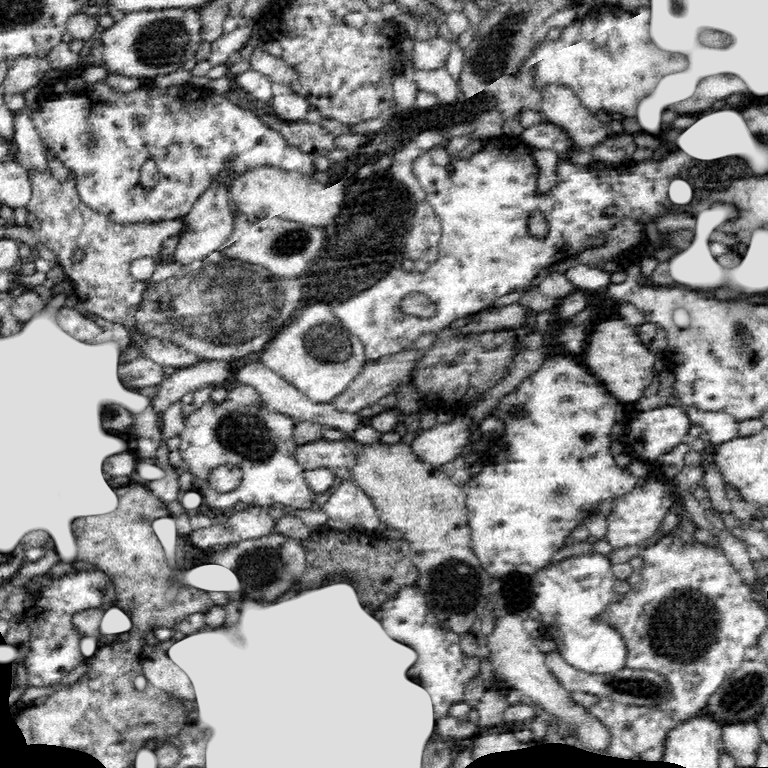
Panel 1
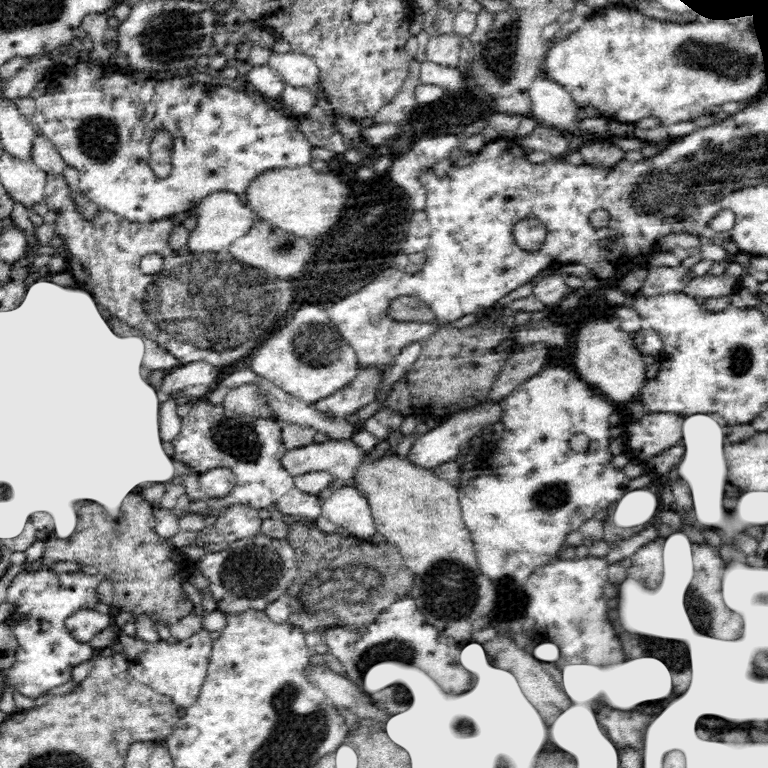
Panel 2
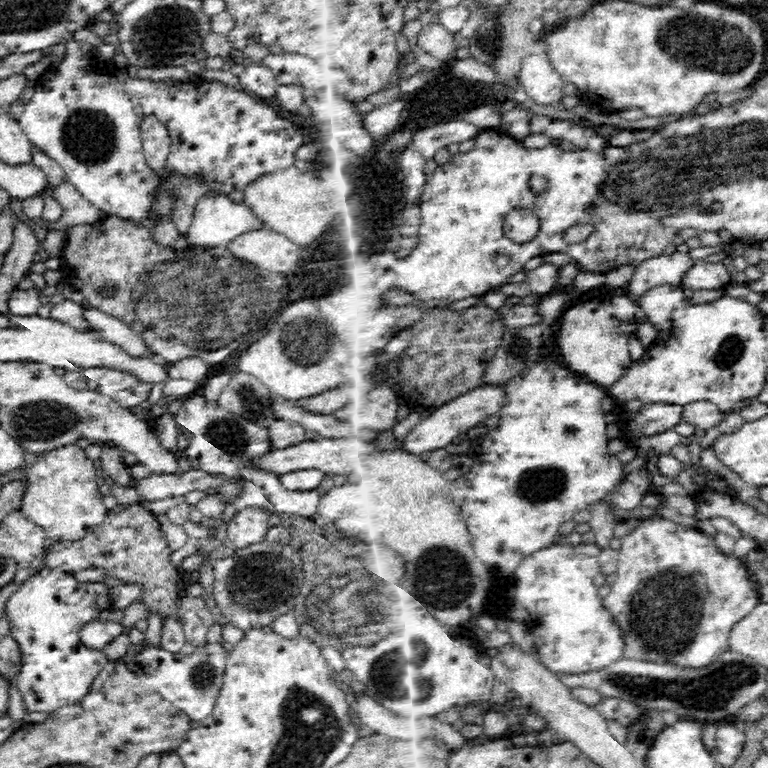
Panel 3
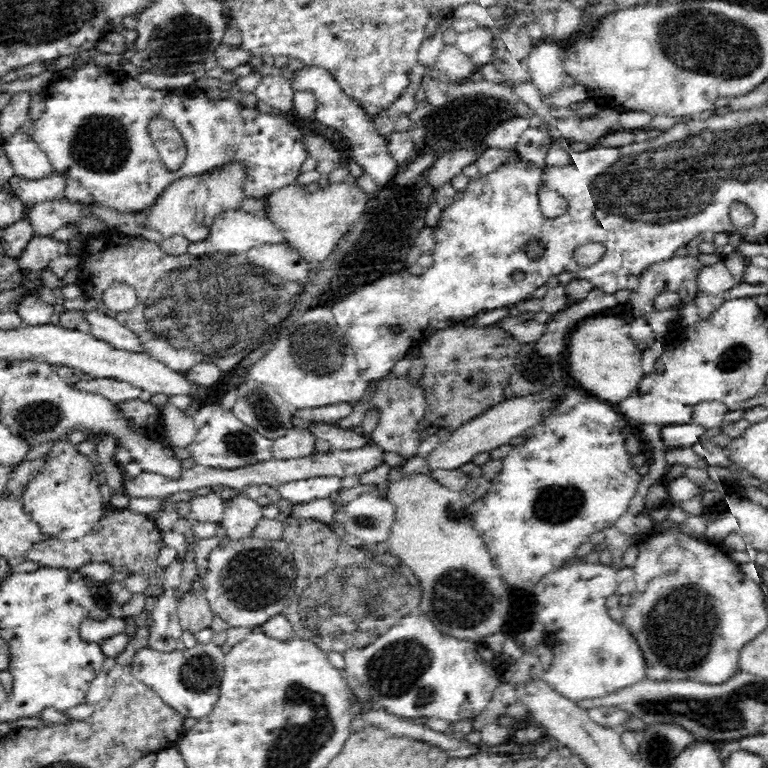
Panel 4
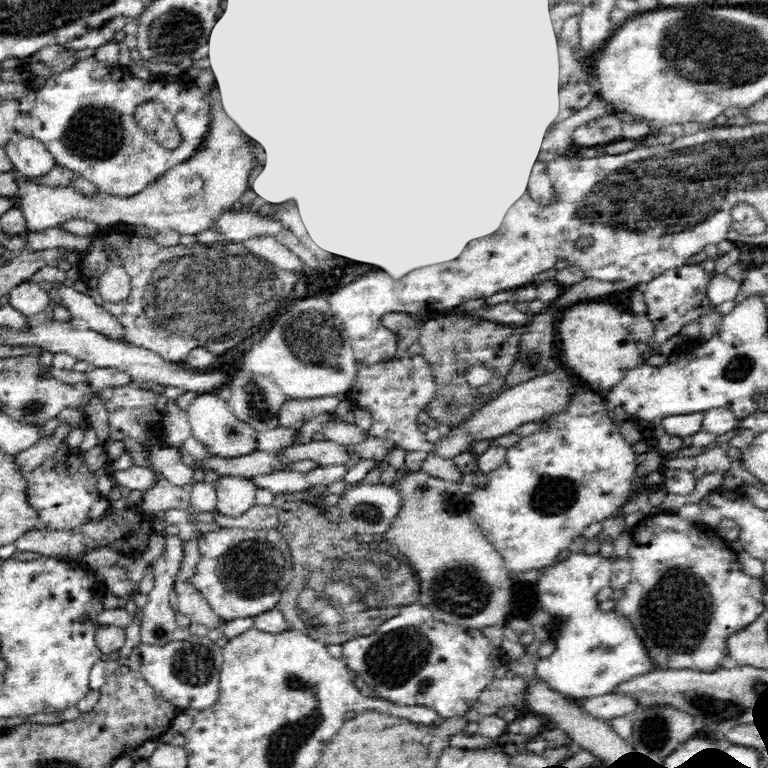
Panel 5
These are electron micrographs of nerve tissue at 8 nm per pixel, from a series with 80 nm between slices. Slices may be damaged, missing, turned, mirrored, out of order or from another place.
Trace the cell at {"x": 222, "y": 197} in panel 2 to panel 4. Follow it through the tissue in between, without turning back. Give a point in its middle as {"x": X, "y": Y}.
{"x": 235, "y": 233}

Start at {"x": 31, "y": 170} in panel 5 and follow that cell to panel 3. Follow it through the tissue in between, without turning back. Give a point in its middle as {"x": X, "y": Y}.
{"x": 7, "y": 136}

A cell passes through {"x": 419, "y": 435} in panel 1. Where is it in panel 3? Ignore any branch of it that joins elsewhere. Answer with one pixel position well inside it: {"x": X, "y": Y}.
{"x": 447, "y": 424}

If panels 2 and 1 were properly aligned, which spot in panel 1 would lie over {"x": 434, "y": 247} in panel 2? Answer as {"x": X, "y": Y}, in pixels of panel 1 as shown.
{"x": 442, "y": 242}

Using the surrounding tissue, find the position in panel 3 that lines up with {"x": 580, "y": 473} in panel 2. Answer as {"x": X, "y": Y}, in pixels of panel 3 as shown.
{"x": 570, "y": 462}

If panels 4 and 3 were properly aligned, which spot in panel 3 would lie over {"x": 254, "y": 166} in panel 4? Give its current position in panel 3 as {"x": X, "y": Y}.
{"x": 241, "y": 156}

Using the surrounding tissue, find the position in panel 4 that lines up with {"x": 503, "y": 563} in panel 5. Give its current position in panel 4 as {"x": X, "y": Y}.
{"x": 508, "y": 572}

